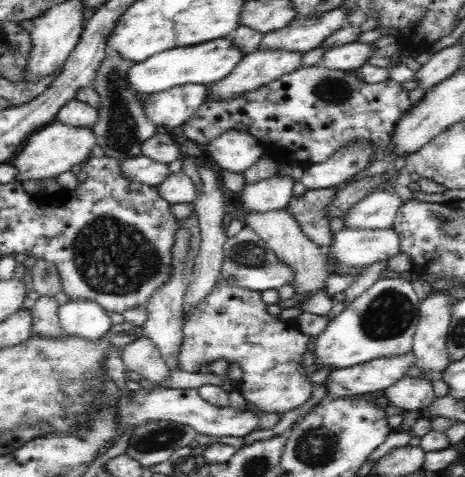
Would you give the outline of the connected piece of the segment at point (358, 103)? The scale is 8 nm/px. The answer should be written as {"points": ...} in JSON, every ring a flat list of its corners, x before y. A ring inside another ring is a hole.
{"points":[[319,64,300,67,274,82,256,87,252,91,234,95,227,99,216,99,212,93,207,94,206,100,197,111,183,124,183,135,190,140,191,145,206,147,213,139,228,130,240,130,260,141,264,155,272,158,279,165,302,164,307,167,324,162,338,149,348,148,350,144,367,144,371,148,371,160,376,160,391,152,397,122,404,114,412,109,408,100,408,91,401,84,388,78,378,84,368,84,357,78,355,70,330,70]]}

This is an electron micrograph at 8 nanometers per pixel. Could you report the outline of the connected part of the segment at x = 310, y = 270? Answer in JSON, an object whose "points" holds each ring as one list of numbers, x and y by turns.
{"points":[[282,208,278,211,252,212,248,210,245,227,251,228,259,239,267,245,278,259,285,260,289,266,296,270,293,285,295,294,309,294,314,296,318,290,324,290,324,282,330,276,330,271,326,269,325,252,302,232,301,224,298,224,290,208]]}

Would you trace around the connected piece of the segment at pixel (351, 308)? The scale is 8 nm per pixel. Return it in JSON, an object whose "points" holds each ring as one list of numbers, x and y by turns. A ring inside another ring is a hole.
{"points":[[401,277,378,279,370,288,355,298,342,312,333,318,328,326,312,343,312,352,316,368,329,364,334,369,350,368,357,364,364,364,376,358,388,356,402,356,412,350,413,336,418,328,421,301,412,289,412,283]]}

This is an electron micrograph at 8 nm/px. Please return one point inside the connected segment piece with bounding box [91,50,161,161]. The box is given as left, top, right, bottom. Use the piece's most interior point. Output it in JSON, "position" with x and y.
{"position":[123,125]}

